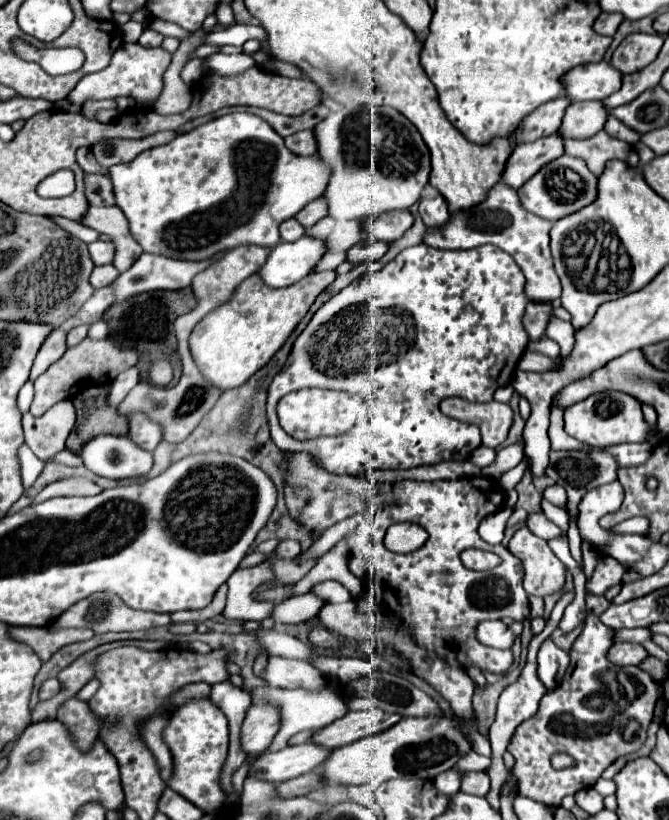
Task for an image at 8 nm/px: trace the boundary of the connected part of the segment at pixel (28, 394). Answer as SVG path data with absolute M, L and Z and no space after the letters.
M25 382L23 388L19 390L19 396L17 396L17 408L21 410L21 414L29 412L31 402L33 402L33 384L31 382Z

